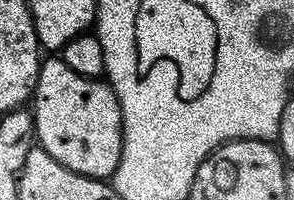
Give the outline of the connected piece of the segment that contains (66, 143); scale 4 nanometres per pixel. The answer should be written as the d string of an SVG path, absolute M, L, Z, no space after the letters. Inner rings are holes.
M44 58L39 64L39 76L35 82L35 89L33 92L33 104L35 103L35 107L33 106L33 135L36 140L39 138L38 146L42 148L42 150L48 151L58 163L65 165L71 171L76 171L79 175L87 175L90 179L110 180L112 176L114 176L115 170L119 168L119 162L123 156L123 111L119 108L119 99L115 96L115 92L111 90L106 82L100 81L95 77L78 75L73 69L69 69L69 65L63 63L62 58L47 58Z

